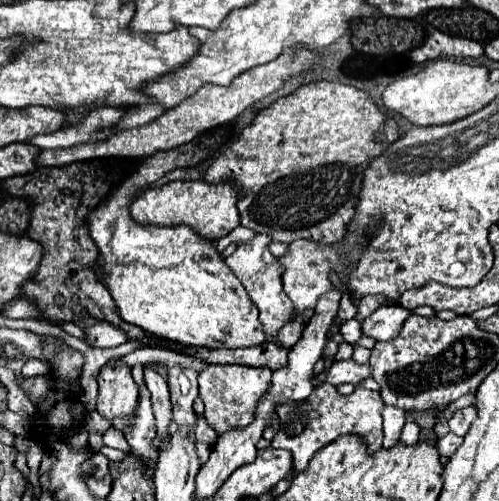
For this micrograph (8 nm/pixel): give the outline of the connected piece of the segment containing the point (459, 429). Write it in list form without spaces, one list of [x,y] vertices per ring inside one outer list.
[[[470,405],[470,407],[464,407],[464,409],[458,409],[450,419],[448,419],[448,425],[450,425],[450,431],[454,435],[460,435],[464,437],[470,429],[470,423],[474,421],[474,413],[476,413],[476,407]]]

